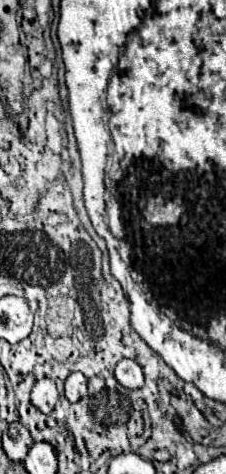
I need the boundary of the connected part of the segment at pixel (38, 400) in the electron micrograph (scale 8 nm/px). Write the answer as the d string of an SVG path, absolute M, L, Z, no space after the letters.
M39 379L31 391L31 403L45 415L53 411L59 401L59 391L51 379Z

